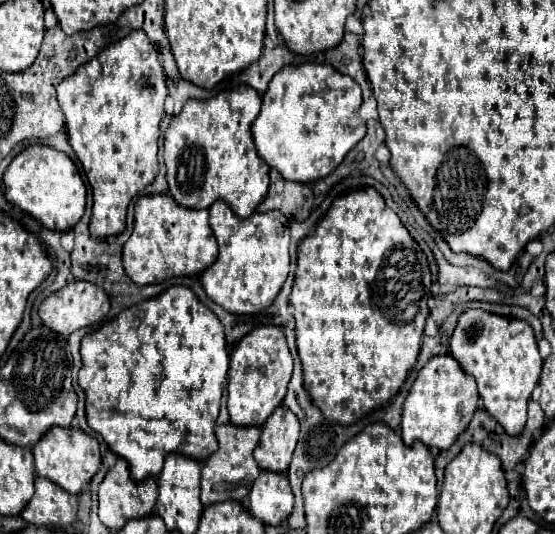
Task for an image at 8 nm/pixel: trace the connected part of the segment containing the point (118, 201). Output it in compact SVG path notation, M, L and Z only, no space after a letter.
M133 30L123 40L107 46L57 86L57 98L65 114L69 144L73 146L75 156L79 158L93 188L93 216L89 230L95 238L121 234L125 230L125 214L131 198L157 176L157 138L165 96L167 84L159 64L159 52L147 40L143 30Z

